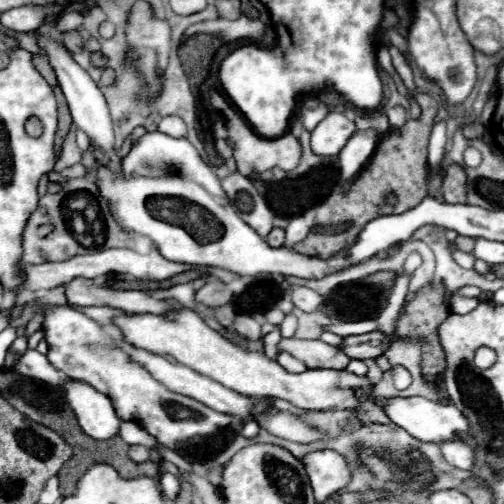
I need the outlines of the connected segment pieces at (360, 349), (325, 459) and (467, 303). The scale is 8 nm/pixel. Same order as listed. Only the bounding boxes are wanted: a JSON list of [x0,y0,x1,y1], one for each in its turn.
[[340,331,392,359],[300,449,352,503],[450,293,480,313]]

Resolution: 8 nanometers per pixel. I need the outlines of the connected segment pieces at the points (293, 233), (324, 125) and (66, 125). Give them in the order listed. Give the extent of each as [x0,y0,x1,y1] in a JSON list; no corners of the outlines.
[[284,211,314,247],[312,111,354,155],[54,87,72,149]]

